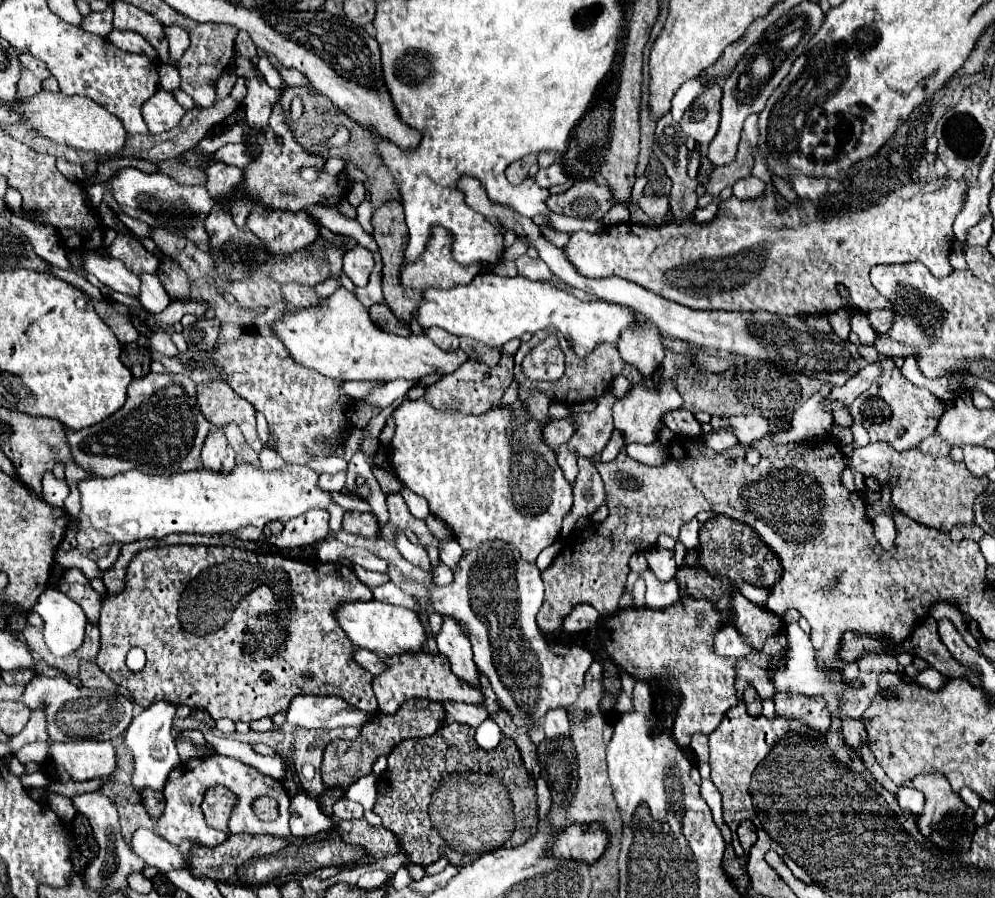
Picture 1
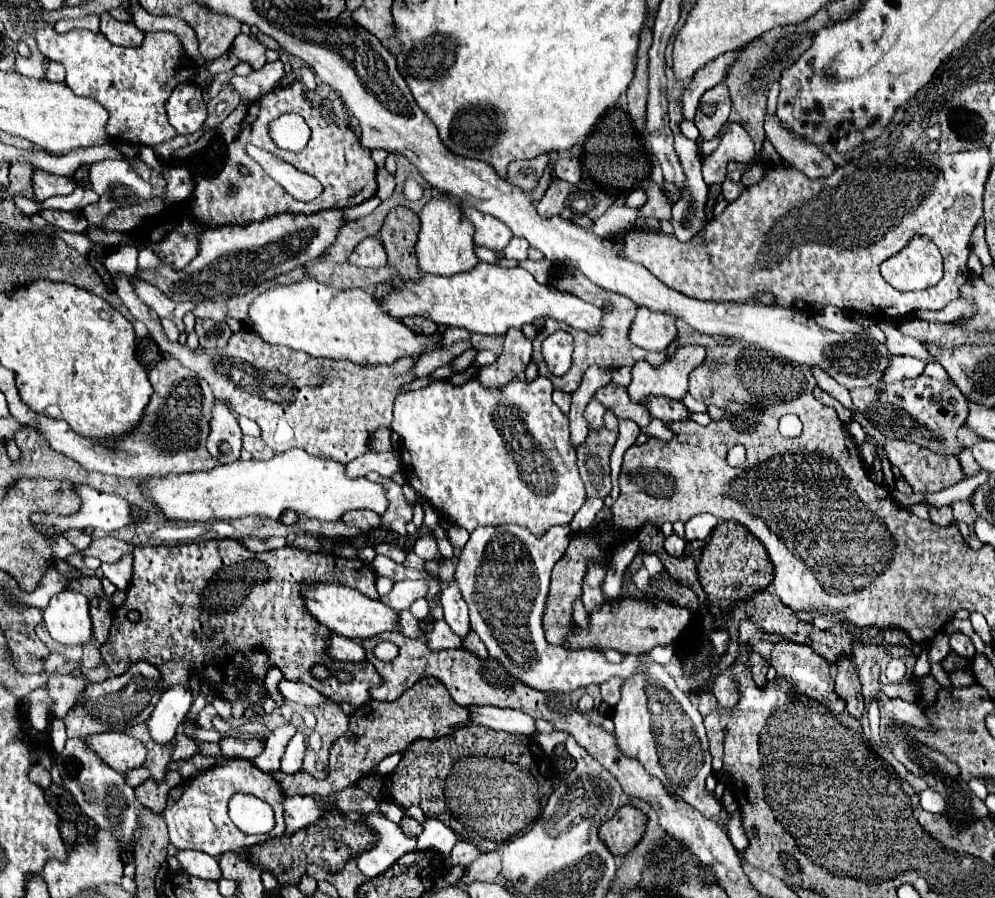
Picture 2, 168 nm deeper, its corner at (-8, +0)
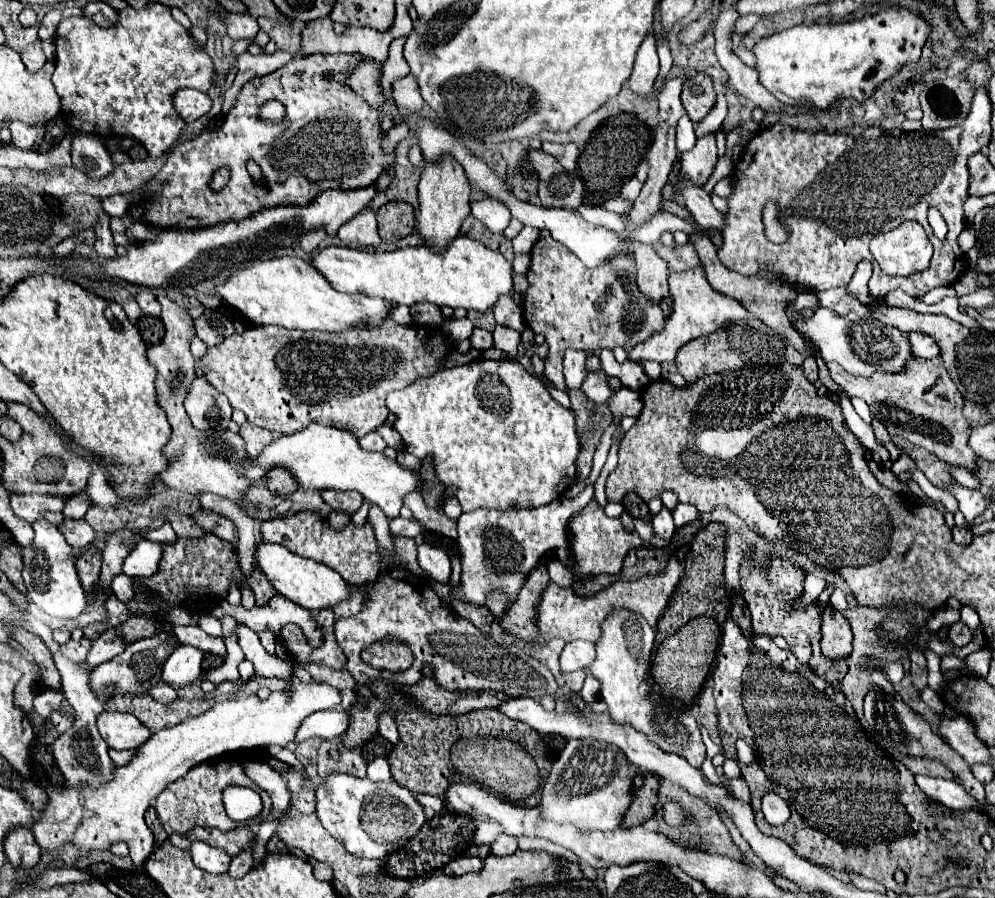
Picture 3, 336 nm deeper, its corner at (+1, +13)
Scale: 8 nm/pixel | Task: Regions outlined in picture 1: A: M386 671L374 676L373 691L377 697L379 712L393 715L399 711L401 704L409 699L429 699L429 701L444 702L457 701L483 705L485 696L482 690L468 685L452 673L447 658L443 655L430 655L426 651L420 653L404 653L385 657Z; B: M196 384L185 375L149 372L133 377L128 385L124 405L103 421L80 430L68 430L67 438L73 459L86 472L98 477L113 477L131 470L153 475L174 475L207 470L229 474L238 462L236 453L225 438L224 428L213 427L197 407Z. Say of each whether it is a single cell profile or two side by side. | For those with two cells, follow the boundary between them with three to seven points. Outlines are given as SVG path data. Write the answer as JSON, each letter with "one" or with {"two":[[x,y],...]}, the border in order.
{"A":"one","B":{"two":[[213,427],[204,438],[200,450],[200,459],[204,467]]}}

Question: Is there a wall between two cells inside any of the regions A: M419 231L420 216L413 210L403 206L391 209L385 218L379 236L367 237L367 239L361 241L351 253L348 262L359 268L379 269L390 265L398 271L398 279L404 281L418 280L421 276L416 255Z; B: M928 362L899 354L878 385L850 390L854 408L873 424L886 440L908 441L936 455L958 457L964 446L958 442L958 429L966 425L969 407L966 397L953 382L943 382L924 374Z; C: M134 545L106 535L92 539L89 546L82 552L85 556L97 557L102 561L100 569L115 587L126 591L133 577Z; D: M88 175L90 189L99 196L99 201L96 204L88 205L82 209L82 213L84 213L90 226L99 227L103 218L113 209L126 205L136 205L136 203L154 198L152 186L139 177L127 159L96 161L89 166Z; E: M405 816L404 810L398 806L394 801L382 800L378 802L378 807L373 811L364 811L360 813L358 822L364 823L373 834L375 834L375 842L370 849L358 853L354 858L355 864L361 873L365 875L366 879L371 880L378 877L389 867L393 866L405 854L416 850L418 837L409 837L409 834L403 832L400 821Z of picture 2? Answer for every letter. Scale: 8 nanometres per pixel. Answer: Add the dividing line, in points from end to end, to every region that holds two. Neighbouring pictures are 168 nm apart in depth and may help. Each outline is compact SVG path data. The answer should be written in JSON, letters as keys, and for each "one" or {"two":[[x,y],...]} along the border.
{"A":{"two":[[379,236],[384,250],[388,264]]},"B":{"two":[[923,374],[905,377],[892,382],[882,381]]},"C":{"two":[[132,554],[125,553],[114,562],[102,562]]},"D":"one","E":{"two":[[378,805],[387,818],[399,823]]}}

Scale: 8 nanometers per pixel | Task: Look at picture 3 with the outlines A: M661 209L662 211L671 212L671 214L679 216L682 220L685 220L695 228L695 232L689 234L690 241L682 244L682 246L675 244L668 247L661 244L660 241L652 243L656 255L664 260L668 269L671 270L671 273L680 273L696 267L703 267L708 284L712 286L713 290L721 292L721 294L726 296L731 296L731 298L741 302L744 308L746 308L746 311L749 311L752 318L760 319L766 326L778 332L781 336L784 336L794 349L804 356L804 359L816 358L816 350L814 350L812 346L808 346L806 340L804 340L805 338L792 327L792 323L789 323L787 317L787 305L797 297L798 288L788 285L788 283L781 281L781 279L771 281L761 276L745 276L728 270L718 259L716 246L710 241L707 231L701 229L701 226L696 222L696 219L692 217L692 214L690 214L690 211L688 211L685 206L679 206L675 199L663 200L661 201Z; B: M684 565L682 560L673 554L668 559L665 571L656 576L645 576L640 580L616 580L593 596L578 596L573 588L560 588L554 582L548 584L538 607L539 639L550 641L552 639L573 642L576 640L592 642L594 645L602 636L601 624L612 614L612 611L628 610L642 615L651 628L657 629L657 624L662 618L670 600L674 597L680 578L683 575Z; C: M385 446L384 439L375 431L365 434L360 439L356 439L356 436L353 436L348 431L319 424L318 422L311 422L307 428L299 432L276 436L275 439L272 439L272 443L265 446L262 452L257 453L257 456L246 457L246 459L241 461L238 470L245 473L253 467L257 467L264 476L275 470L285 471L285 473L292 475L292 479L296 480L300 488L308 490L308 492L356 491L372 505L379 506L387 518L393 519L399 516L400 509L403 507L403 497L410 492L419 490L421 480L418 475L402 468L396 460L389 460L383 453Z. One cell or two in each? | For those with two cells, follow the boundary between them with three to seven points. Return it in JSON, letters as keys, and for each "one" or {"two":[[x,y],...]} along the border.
{"A":{"two":[[690,240],[696,253],[703,266]]},"B":"one","C":{"two":[[358,439],[357,443],[364,450],[382,452]]}}

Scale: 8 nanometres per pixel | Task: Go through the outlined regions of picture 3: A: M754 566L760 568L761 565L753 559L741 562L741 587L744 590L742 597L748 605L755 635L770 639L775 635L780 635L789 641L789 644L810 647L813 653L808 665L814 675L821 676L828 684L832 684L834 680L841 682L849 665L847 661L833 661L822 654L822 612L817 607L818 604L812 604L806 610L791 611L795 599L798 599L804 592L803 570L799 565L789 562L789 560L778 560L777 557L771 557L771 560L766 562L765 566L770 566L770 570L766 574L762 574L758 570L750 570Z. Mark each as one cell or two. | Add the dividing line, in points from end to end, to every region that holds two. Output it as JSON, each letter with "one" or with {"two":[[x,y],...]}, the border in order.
{"A":"one"}

